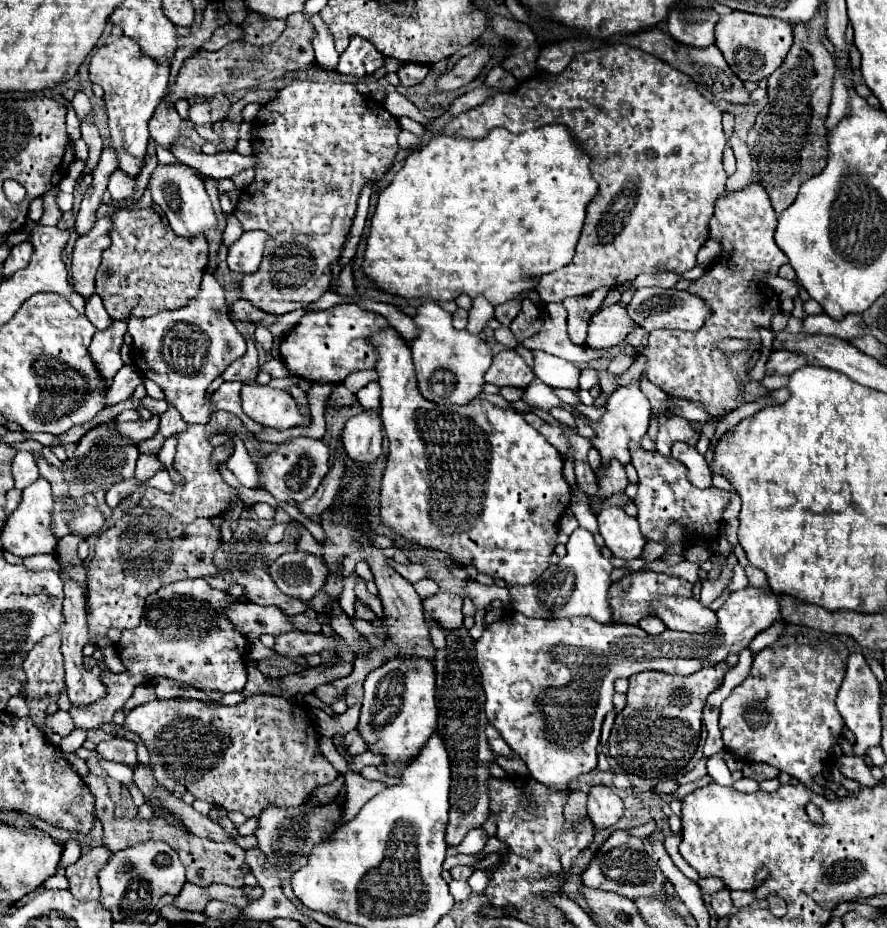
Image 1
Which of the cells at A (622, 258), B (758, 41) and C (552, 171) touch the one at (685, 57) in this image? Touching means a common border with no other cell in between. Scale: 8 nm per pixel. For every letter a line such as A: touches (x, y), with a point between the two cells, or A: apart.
A: touches (663, 61)
B: touches (728, 63)
C: apart

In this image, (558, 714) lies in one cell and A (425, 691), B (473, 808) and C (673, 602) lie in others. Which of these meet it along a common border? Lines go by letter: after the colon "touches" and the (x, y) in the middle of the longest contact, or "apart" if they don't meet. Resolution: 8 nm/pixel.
A: apart
B: touches (481, 683)
C: touches (697, 633)

